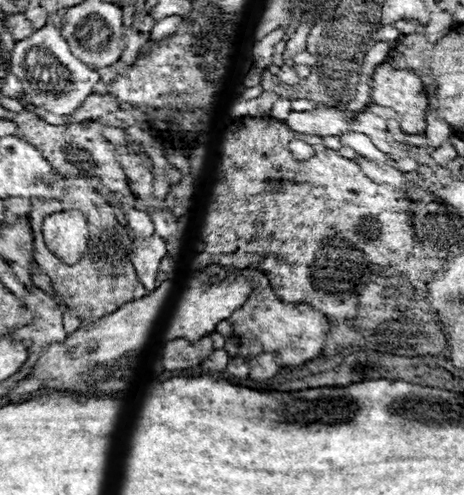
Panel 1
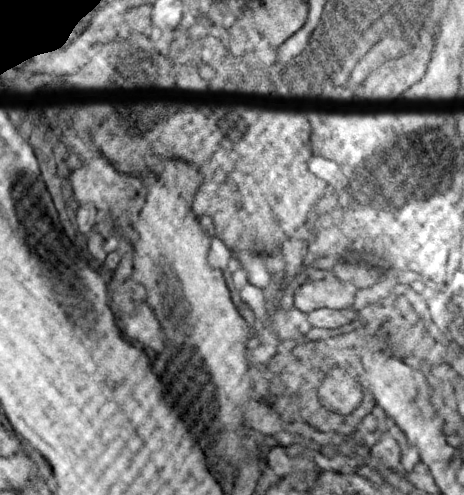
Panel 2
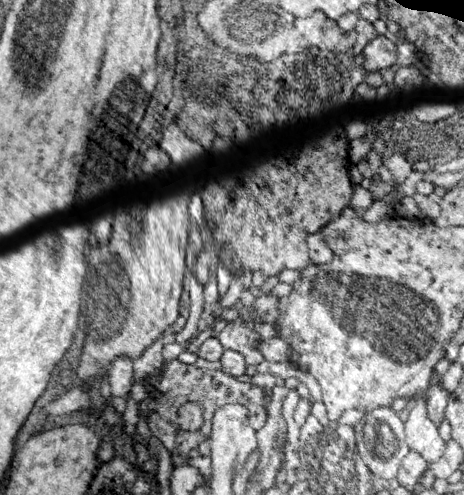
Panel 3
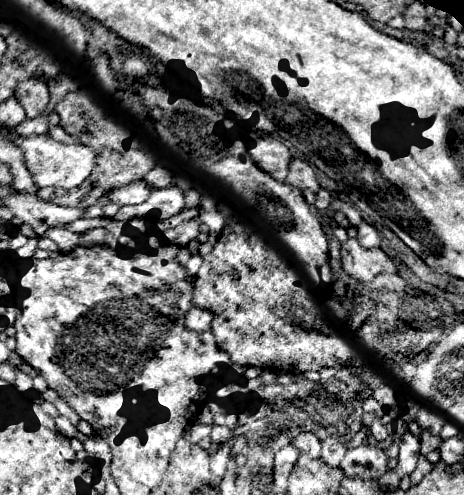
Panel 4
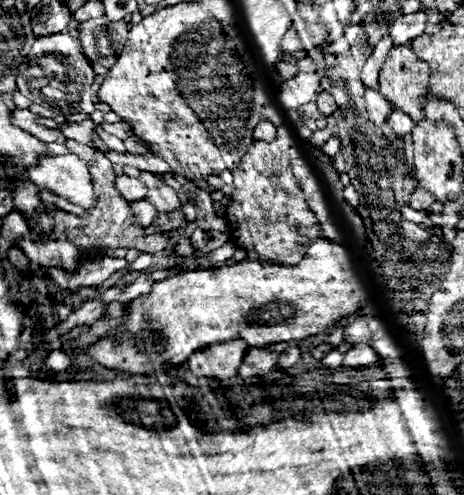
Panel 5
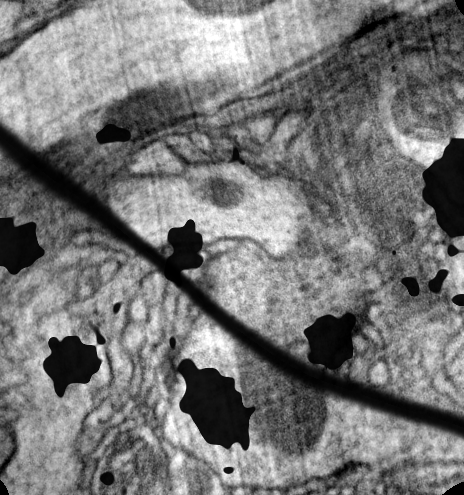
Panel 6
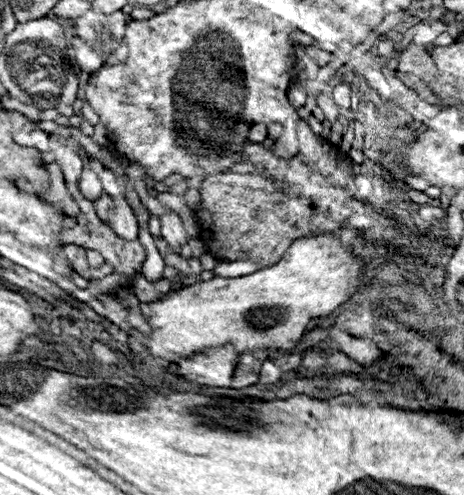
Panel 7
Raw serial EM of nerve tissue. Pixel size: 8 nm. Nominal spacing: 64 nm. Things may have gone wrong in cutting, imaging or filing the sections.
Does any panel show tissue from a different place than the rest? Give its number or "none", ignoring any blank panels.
none

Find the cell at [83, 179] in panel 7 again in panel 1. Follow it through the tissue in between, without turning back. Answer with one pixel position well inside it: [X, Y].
[142, 227]

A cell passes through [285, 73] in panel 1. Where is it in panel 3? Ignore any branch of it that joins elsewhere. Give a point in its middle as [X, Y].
[398, 168]

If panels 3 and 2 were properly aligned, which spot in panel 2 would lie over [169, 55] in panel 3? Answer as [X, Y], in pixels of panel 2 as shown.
[22, 116]

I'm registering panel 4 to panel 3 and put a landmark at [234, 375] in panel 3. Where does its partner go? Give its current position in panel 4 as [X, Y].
[121, 188]

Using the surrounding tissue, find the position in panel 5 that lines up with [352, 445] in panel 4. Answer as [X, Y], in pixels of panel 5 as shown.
[412, 160]

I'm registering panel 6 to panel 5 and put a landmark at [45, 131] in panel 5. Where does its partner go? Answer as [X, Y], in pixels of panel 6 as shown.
[96, 425]

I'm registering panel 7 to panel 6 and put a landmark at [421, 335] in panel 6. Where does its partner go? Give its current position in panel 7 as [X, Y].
[385, 117]

